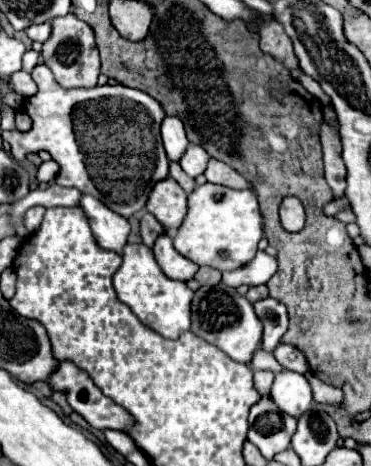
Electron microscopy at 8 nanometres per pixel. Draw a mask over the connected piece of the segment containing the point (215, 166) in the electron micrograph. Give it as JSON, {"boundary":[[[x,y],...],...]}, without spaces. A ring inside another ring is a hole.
{"boundary":[[[215,158],[209,160],[205,178],[207,178],[207,182],[229,186],[229,188],[251,188],[251,184],[239,172],[235,172],[231,166],[227,166]]]}

